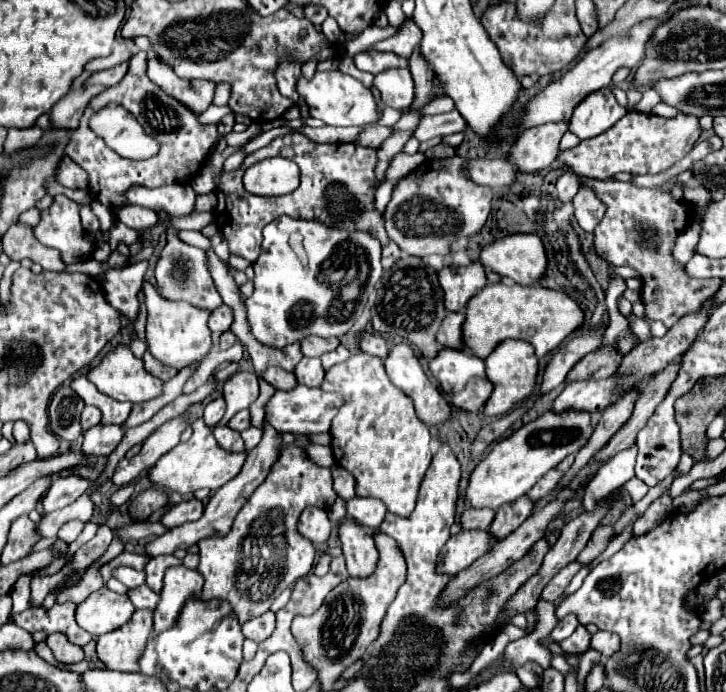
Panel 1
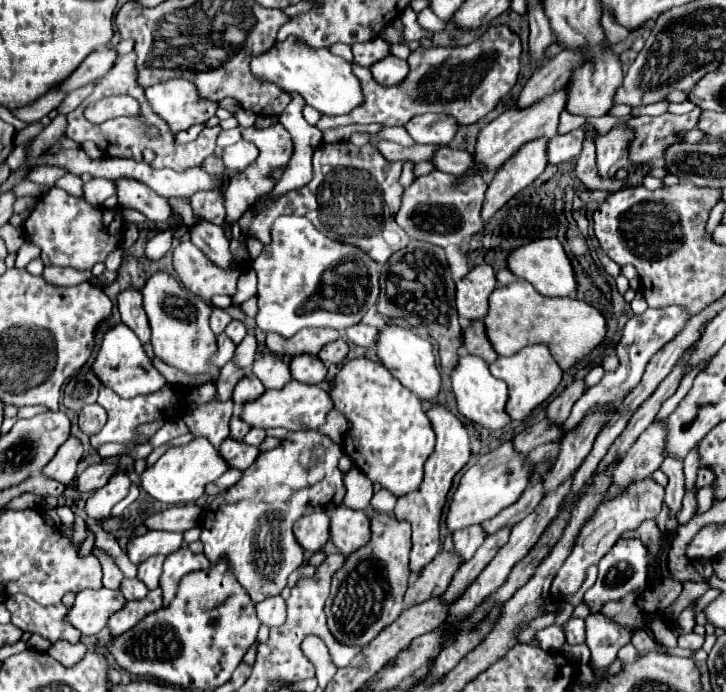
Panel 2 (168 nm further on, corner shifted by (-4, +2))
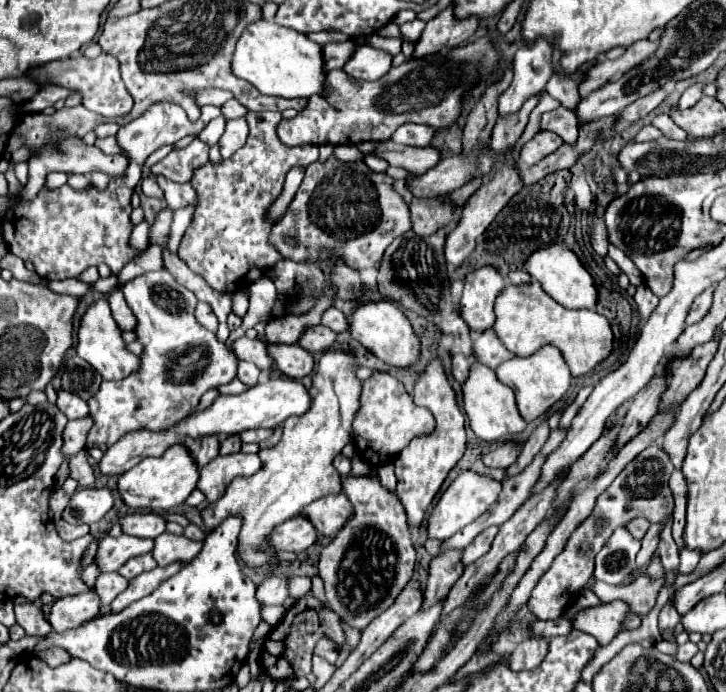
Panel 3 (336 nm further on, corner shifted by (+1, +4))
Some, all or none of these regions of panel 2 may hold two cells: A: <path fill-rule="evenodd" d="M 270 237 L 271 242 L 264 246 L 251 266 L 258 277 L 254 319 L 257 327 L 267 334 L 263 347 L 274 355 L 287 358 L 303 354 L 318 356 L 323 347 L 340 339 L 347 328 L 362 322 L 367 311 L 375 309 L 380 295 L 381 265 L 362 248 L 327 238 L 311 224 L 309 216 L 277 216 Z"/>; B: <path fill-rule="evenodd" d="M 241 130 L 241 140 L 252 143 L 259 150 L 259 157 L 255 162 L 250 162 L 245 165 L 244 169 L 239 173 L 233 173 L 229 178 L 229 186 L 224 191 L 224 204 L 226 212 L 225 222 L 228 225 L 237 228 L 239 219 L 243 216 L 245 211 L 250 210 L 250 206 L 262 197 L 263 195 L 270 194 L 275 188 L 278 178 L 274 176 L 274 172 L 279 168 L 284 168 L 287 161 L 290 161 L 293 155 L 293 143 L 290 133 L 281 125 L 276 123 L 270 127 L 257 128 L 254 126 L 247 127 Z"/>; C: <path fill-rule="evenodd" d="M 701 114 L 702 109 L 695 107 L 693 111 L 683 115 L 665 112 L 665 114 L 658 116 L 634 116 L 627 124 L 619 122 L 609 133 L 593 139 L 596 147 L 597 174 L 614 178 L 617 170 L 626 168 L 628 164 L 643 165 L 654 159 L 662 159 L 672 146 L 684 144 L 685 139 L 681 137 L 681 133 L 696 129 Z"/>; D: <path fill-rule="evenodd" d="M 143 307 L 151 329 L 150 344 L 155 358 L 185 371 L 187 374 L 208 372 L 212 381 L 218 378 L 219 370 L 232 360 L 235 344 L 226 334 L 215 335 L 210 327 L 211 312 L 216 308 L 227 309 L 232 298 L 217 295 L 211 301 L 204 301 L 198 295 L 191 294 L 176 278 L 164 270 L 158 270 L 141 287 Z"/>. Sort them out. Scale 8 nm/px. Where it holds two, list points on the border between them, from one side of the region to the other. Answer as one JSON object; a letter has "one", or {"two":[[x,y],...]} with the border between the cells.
{"A":{"two":[[266,332],[271,331],[287,338],[306,327],[329,327],[336,329],[341,334]]},"B":"one","C":{"two":[[627,123],[632,134],[627,140],[628,163]]},"D":{"two":[[216,335],[216,350],[209,357],[209,363],[218,370]]}}

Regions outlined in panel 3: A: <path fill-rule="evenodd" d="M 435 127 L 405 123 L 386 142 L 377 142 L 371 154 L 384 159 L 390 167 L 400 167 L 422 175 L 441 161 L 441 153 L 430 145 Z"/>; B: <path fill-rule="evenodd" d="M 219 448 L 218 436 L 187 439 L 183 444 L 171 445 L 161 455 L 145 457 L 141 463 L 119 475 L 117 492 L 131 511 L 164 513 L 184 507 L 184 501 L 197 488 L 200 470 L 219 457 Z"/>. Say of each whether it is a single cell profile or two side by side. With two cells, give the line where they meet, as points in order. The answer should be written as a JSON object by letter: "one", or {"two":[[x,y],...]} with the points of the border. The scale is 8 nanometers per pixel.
{"A":{"two":[[389,140],[415,146],[429,145]]},"B":{"two":[[183,444],[186,453],[199,470]]}}

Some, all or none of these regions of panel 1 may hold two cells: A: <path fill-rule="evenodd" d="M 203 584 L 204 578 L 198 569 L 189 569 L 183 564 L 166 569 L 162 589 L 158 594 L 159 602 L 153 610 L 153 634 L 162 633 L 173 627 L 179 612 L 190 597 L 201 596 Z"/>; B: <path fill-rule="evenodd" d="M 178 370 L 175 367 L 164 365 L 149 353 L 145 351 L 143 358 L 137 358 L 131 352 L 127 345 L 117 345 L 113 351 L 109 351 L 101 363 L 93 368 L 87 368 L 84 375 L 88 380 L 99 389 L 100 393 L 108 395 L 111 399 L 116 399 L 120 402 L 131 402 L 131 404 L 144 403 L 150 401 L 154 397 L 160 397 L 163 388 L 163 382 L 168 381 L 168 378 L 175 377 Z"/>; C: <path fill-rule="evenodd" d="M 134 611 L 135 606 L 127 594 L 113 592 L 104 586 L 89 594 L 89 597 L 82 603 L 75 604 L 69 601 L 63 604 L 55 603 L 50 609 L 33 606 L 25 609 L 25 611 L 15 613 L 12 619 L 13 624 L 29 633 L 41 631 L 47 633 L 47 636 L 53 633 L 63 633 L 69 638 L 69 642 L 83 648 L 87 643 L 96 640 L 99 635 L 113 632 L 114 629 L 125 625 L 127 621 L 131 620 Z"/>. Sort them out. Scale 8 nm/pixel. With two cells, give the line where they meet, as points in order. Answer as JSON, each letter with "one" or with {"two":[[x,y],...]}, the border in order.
{"A":"one","B":{"two":[[142,358],[144,368],[163,381]]},"C":{"two":[[76,604],[74,608],[76,622],[95,638]]}}

